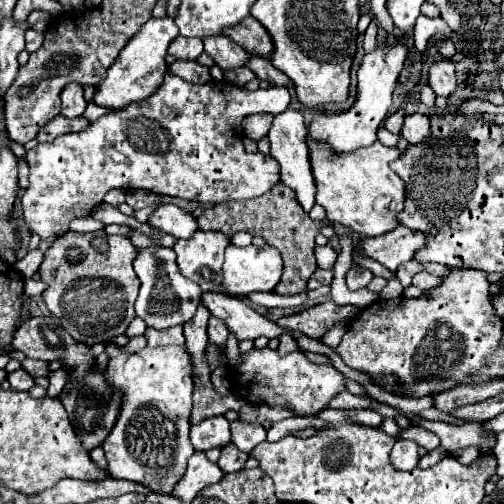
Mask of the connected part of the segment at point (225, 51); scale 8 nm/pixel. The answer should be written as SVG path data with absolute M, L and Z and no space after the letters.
M225 35L207 37L205 39L205 53L211 55L215 59L215 65L219 65L223 71L247 67L247 63L249 63L249 53Z

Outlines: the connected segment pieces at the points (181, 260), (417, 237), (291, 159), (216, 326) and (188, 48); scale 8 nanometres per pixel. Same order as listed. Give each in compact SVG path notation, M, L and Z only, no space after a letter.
M197 231L189 241L177 239L173 245L177 267L203 291L215 291L221 287L223 251L229 243L231 239L217 231Z
M399 225L389 233L377 237L363 237L358 243L358 248L381 265L385 265L391 273L397 273L397 267L411 261L417 249L421 249L421 245L425 245L423 231Z
M287 109L285 113L275 115L273 125L269 129L269 141L271 141L271 155L279 161L281 165L281 183L291 187L295 191L295 197L299 205L309 211L315 203L315 181L313 181L313 171L311 171L311 161L309 161L309 147L305 143L307 137L307 127L303 121L303 115L299 111Z
M211 317L211 319L209 319L209 329L207 329L207 333L209 333L209 343L219 345L219 347L223 347L223 345L227 343L229 329L225 329L225 323L223 323L221 319Z
M177 37L171 41L169 45L169 55L173 55L175 59L185 59L185 61L195 61L199 55L203 53L203 43L197 39L189 39L189 37Z

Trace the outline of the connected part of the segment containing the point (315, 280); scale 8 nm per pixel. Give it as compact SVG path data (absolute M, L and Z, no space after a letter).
M317 269L315 275L309 279L309 289L317 289L317 287L321 287L321 285L329 285L329 283L331 283L331 277L333 277L333 271Z

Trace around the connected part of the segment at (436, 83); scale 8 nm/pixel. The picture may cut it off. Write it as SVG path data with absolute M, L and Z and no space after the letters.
M441 61L429 69L429 87L437 97L449 97L457 89L457 77L451 61Z

